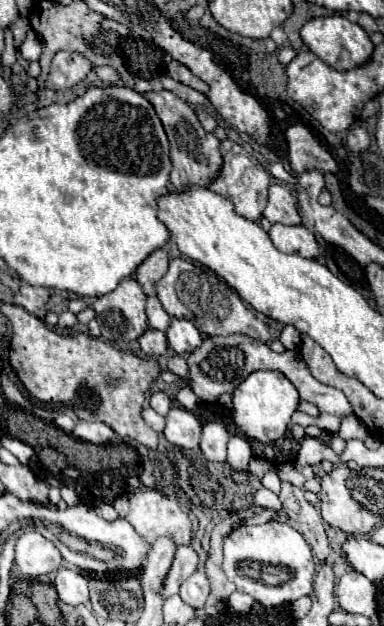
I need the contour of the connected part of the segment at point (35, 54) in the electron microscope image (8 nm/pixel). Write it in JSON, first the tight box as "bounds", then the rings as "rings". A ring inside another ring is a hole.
{"bounds":[18,29,42,61],"rings":[[[32,29],[26,31],[26,39],[24,43],[20,45],[18,53],[26,59],[26,61],[36,61],[40,57],[40,51],[42,51],[42,45],[40,45],[40,39],[36,37],[36,33]]]}

